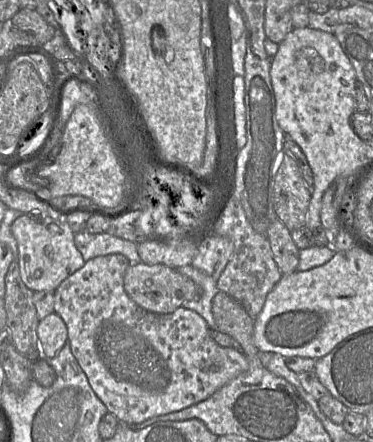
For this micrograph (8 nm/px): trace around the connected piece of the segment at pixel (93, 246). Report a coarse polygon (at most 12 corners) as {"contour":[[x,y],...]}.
{"contour":[[84,229],[74,243],[85,262],[97,256],[124,255],[142,262],[136,243],[111,232]]}

